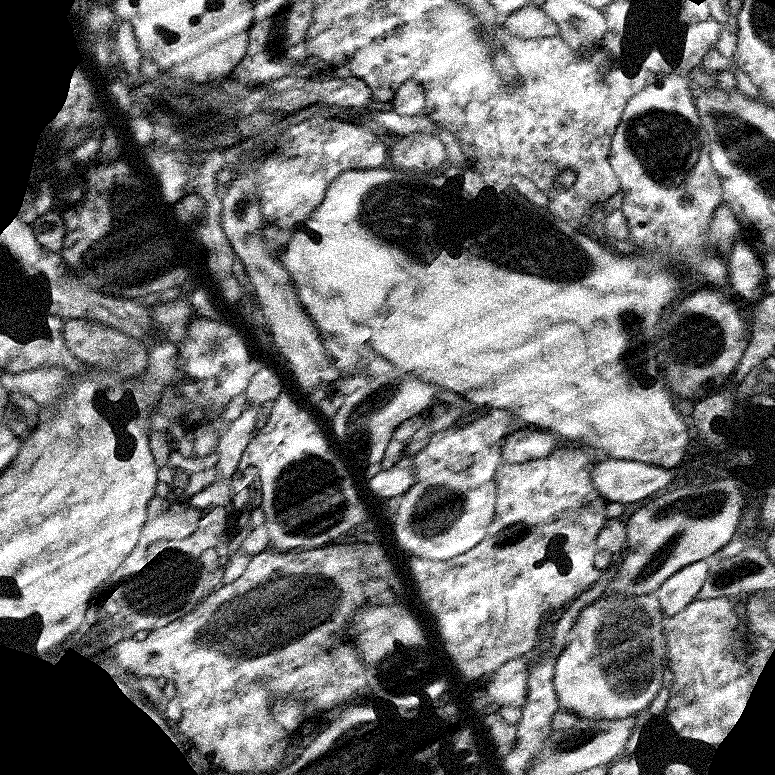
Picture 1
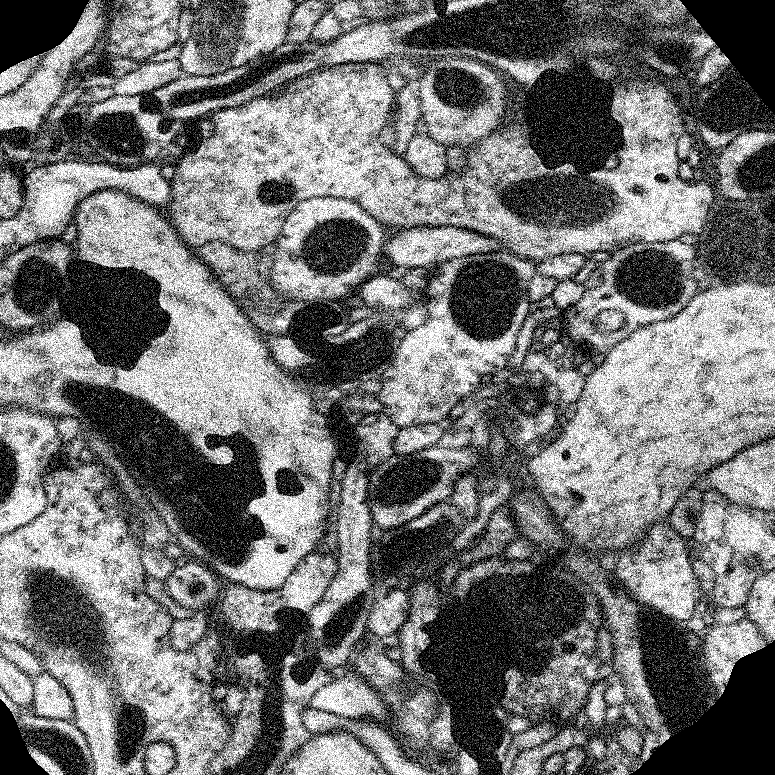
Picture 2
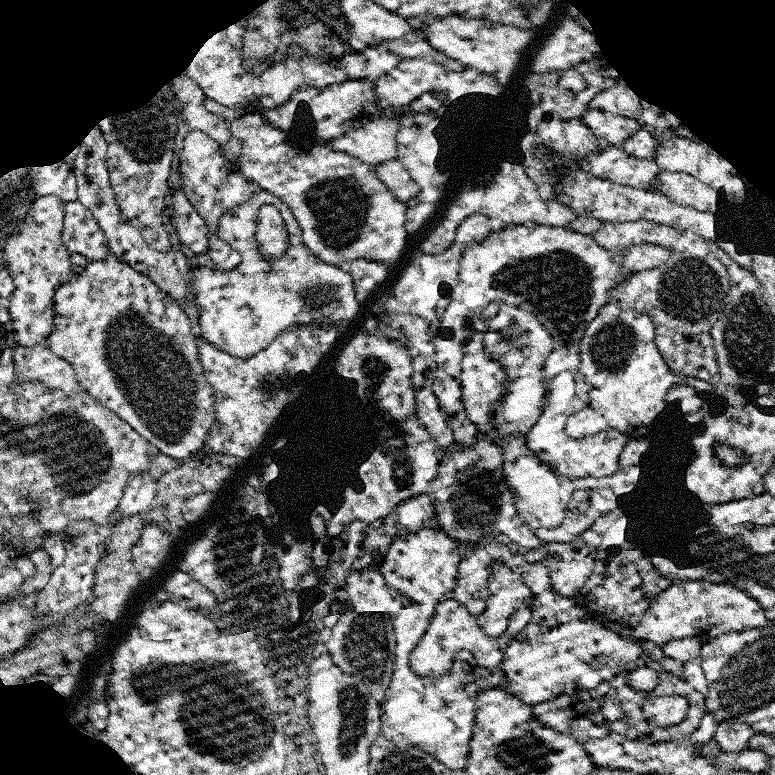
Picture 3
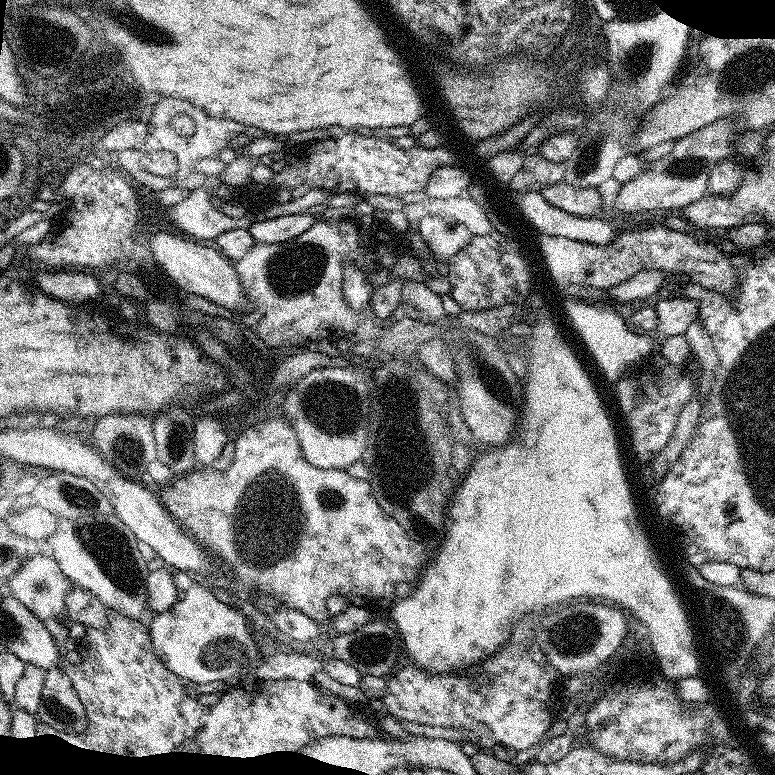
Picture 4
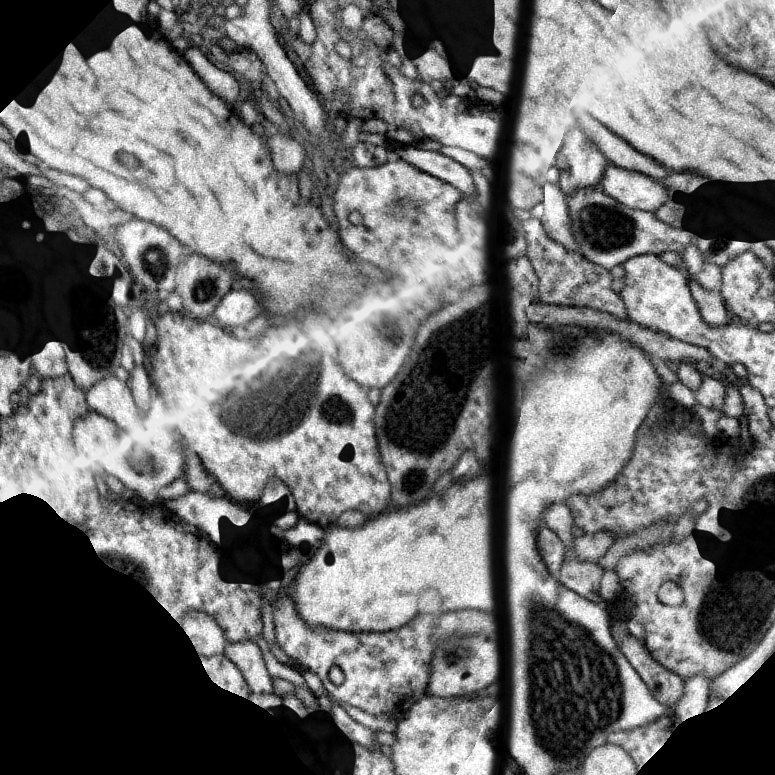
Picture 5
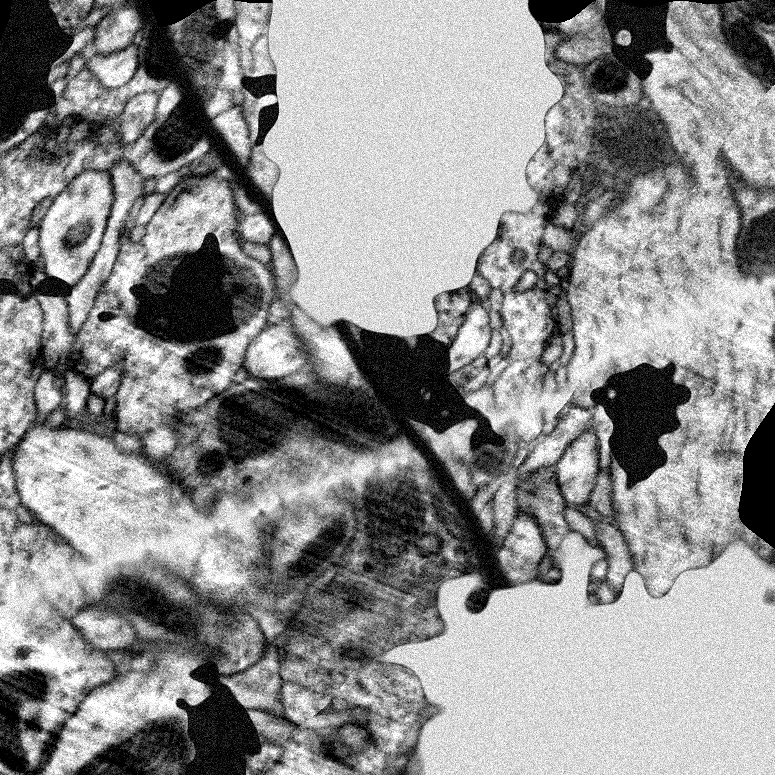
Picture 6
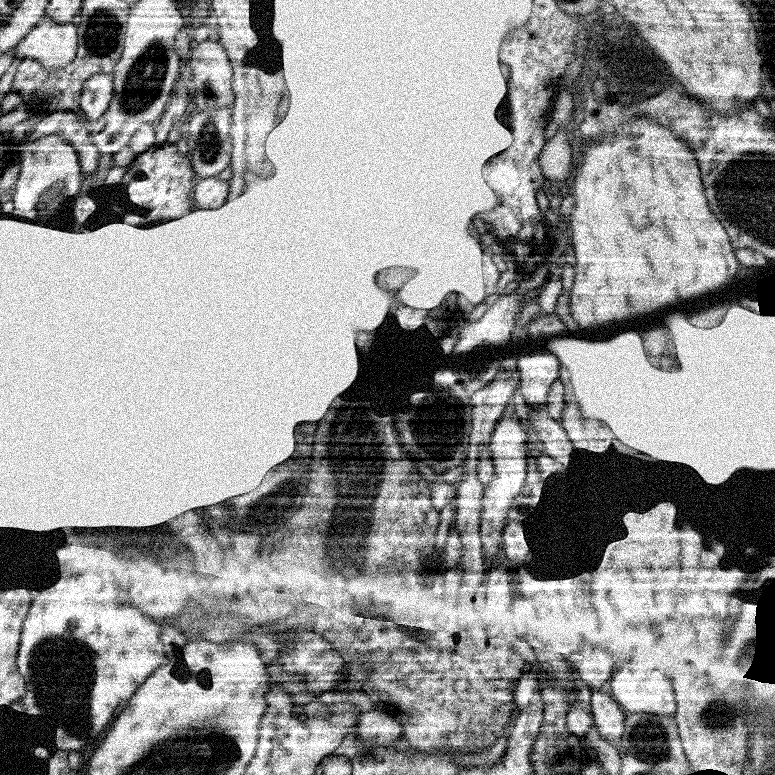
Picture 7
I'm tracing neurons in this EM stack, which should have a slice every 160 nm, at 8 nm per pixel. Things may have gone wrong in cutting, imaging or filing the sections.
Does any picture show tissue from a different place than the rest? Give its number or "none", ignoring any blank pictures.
3

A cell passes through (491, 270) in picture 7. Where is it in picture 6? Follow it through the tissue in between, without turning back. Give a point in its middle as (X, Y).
(473, 339)

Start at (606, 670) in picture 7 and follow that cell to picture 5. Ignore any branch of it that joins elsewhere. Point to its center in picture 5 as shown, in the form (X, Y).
(657, 294)

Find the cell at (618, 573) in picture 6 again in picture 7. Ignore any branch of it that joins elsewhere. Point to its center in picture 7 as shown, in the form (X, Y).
(553, 436)

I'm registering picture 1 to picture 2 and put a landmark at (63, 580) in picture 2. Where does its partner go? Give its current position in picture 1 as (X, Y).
(538, 105)

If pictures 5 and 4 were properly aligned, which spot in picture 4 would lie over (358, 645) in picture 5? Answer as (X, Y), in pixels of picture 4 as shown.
(491, 680)

